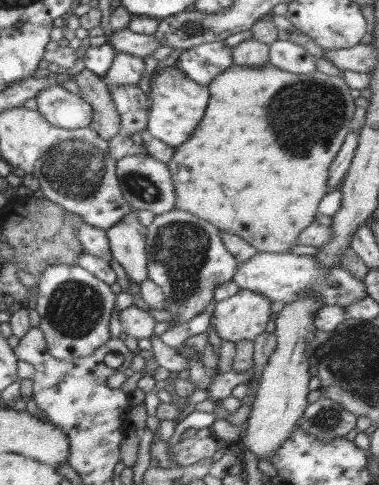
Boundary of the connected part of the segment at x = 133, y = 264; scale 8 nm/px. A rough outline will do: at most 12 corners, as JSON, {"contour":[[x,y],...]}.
{"contour":[[134,210],[105,231],[130,281],[149,280],[147,230]]}

